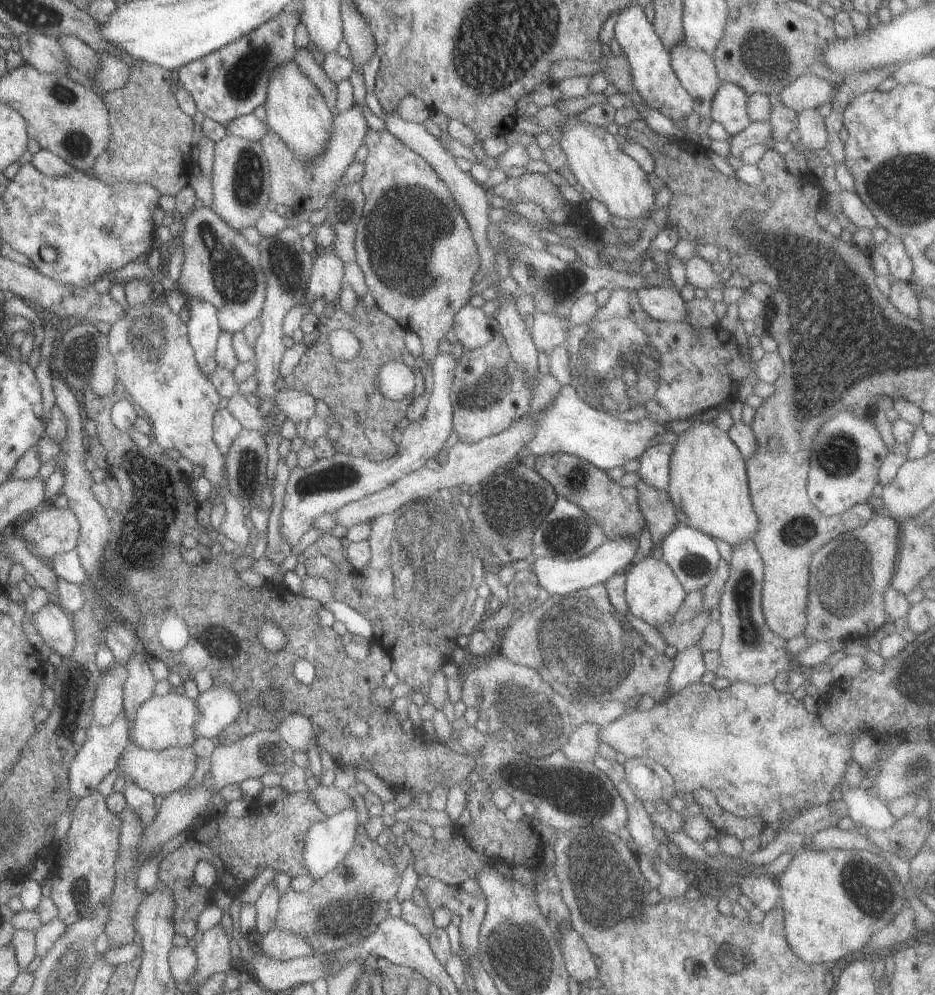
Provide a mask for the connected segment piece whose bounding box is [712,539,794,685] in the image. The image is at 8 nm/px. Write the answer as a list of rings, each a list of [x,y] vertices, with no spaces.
[[[752,539],[743,540],[741,544],[731,547],[731,560],[728,565],[727,582],[716,604],[722,633],[717,650],[720,661],[712,673],[716,677],[725,678],[729,683],[735,681],[753,685],[771,683],[779,672],[785,672],[794,665],[791,654],[785,650],[785,641],[765,626],[761,614],[763,564]]]

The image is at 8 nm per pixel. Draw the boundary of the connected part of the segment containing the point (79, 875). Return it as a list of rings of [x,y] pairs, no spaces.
[[[96,790],[71,804],[70,824],[63,838],[67,850],[58,857],[48,896],[55,904],[56,918],[65,925],[87,918],[97,904],[108,900],[114,884],[114,862],[119,846],[119,815],[109,812],[101,793]]]

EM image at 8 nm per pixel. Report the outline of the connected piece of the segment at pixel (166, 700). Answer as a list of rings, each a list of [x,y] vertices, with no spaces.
[[[168,692],[163,696],[151,695],[135,710],[130,743],[137,748],[158,751],[169,747],[187,747],[194,741],[193,723],[199,718],[197,704],[184,694]]]

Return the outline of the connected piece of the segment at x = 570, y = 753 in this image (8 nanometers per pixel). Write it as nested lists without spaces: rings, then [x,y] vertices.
[[[583,722],[571,731],[567,742],[559,748],[561,754],[571,762],[590,762],[599,744],[599,726]]]

